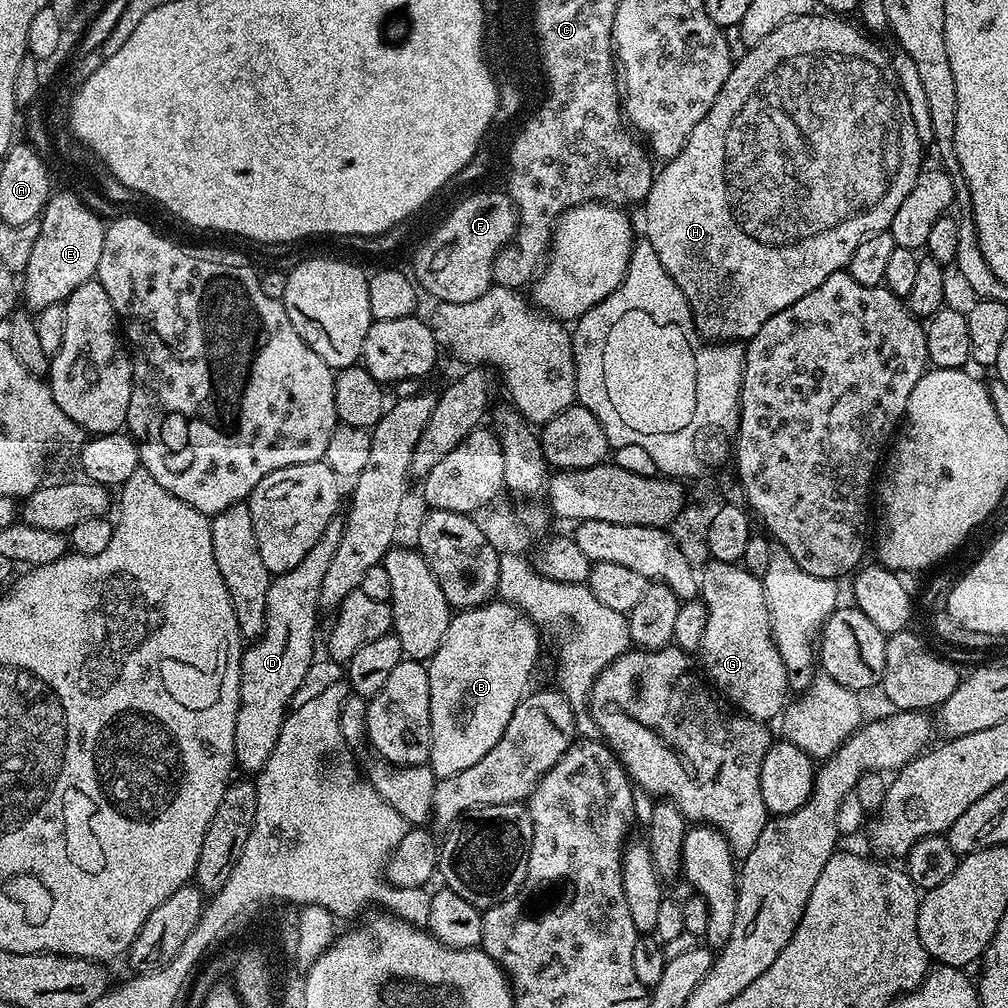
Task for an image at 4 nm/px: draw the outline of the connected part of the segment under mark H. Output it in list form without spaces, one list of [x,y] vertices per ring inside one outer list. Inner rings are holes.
[[[820,14],[816,16],[795,16],[778,26],[762,42],[747,49],[744,57],[733,63],[730,74],[718,94],[714,98],[714,106],[694,126],[690,138],[682,146],[682,150],[673,160],[667,161],[664,168],[655,173],[648,196],[642,201],[644,208],[644,228],[650,246],[654,246],[654,254],[658,254],[658,262],[666,266],[666,274],[674,278],[678,290],[687,298],[688,305],[692,308],[692,321],[696,323],[696,330],[708,342],[747,342],[767,320],[774,318],[778,310],[786,310],[802,294],[810,294],[830,274],[847,269],[854,250],[868,236],[879,232],[887,232],[892,227],[894,214],[898,214],[898,206],[906,202],[906,194],[914,186],[917,176],[922,171],[920,164],[920,151],[922,145],[918,134],[914,131],[914,118],[910,118],[910,106],[906,102],[906,94],[902,94],[902,86],[892,69],[892,61],[887,51],[883,52],[875,44],[871,35],[865,34],[859,27],[847,24],[847,19],[836,14]],[[736,214],[750,214],[750,230],[748,226],[742,228]],[[746,236],[760,238],[768,244],[786,242],[788,250],[768,250]]]

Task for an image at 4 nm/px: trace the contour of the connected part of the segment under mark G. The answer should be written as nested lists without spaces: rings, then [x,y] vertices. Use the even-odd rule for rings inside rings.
[[[709,559],[707,565],[698,574],[698,594],[707,606],[706,631],[698,653],[702,658],[702,667],[709,683],[715,686],[734,704],[743,715],[761,722],[772,722],[782,714],[790,693],[790,677],[785,663],[778,654],[773,642],[772,623],[769,607],[766,606],[764,583],[761,577],[750,574],[743,565],[718,562]]]

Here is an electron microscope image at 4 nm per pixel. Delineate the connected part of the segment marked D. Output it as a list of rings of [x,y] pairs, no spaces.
[[[343,519],[332,520],[322,538],[314,542],[314,550],[294,570],[273,575],[270,590],[266,590],[266,626],[260,637],[243,649],[240,658],[240,705],[234,722],[234,754],[235,767],[244,771],[241,773],[258,774],[266,766],[270,754],[274,754],[274,742],[278,742],[286,709],[297,699],[296,691],[312,668],[322,578],[326,578],[330,558],[334,558],[334,550],[342,542],[343,529]]]

